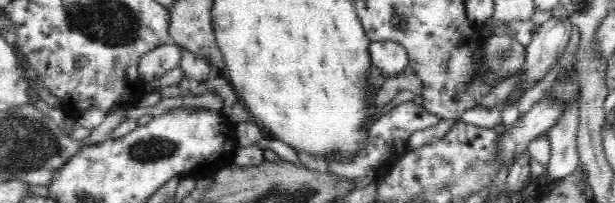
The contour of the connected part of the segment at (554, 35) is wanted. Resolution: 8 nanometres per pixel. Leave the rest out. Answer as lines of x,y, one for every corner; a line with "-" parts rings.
550,18
532,35
529,45
525,47
526,60
521,68
523,72
519,76
519,84
499,104
501,112
509,104
516,104
519,108
525,92
535,88
558,64
570,40
571,31
569,18
563,21

